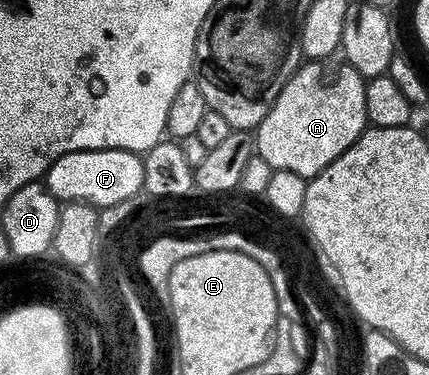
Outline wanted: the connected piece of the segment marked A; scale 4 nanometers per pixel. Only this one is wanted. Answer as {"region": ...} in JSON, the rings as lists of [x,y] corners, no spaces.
{"region":[[[312,59],[307,63],[301,64],[300,68],[296,70],[296,74],[282,87],[278,99],[274,99],[274,103],[270,107],[266,119],[262,119],[262,123],[256,126],[254,130],[255,152],[259,154],[272,169],[294,171],[294,175],[302,175],[305,179],[317,177],[323,169],[330,167],[330,163],[334,163],[334,159],[338,159],[338,155],[342,155],[346,152],[346,150],[364,133],[368,125],[368,116],[366,115],[366,91],[364,90],[365,78],[361,77],[358,71],[354,71],[346,63],[339,63],[340,65],[328,64],[332,63],[325,63],[320,59]]]}

